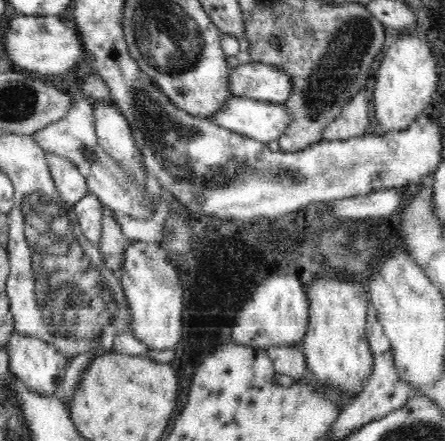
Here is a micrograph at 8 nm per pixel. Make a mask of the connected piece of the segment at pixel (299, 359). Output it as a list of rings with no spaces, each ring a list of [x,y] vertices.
[[[300,343],[267,347],[265,351],[273,360],[277,373],[289,376],[295,381],[300,381],[308,373],[306,357]]]

